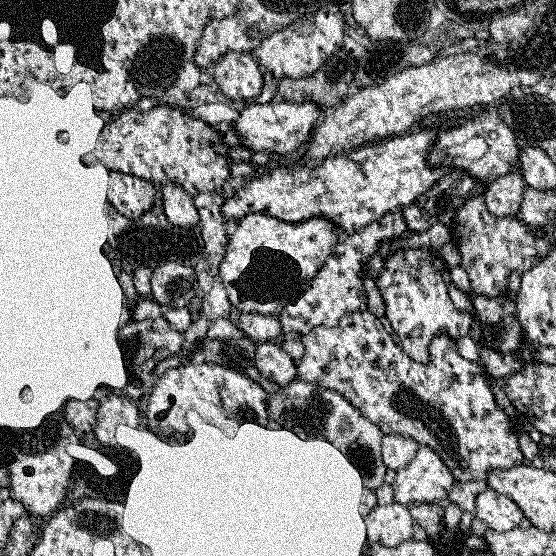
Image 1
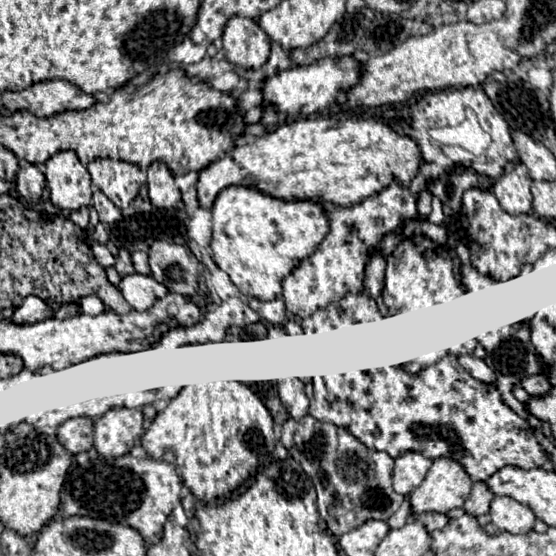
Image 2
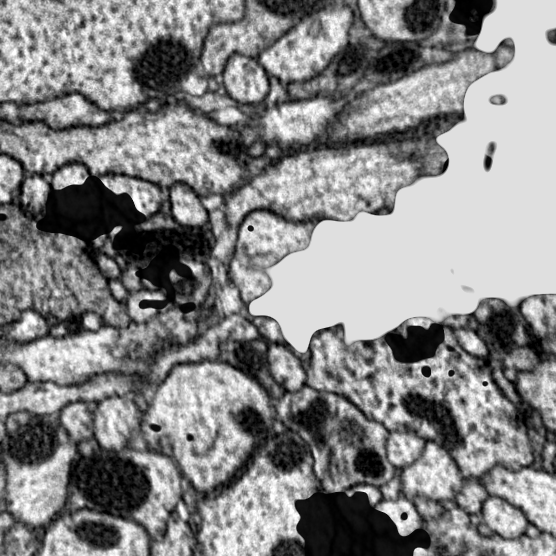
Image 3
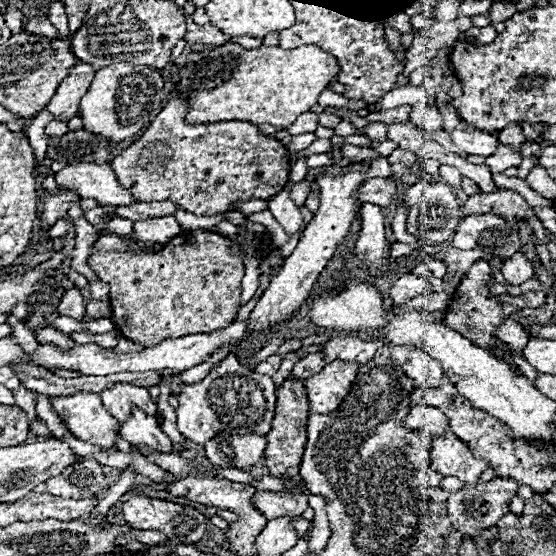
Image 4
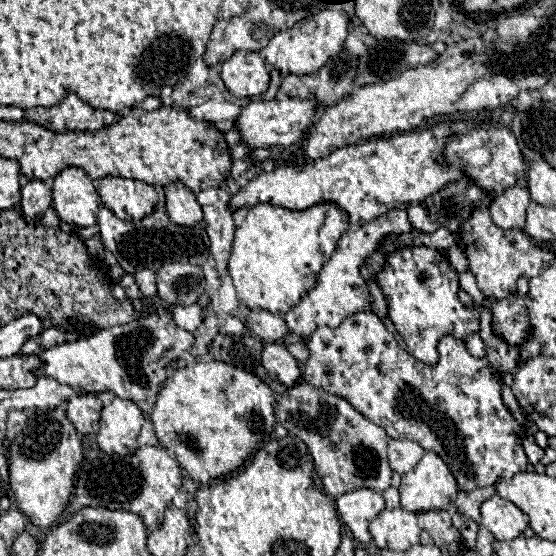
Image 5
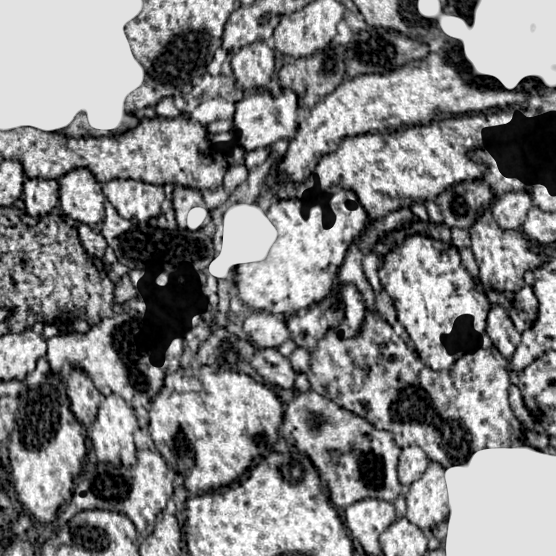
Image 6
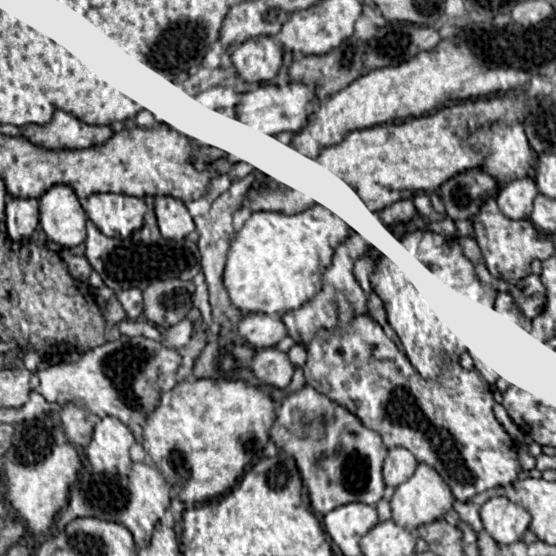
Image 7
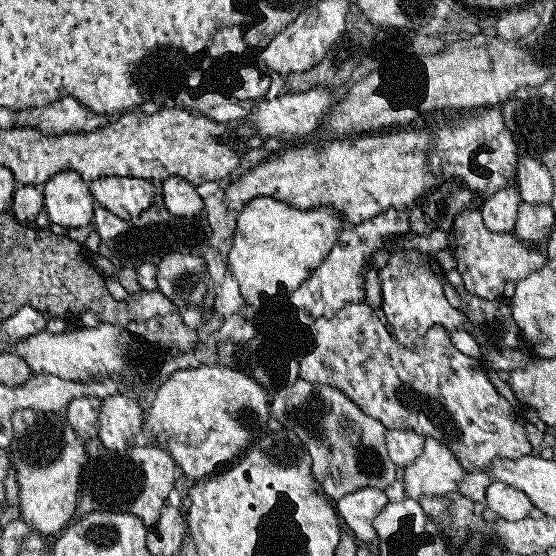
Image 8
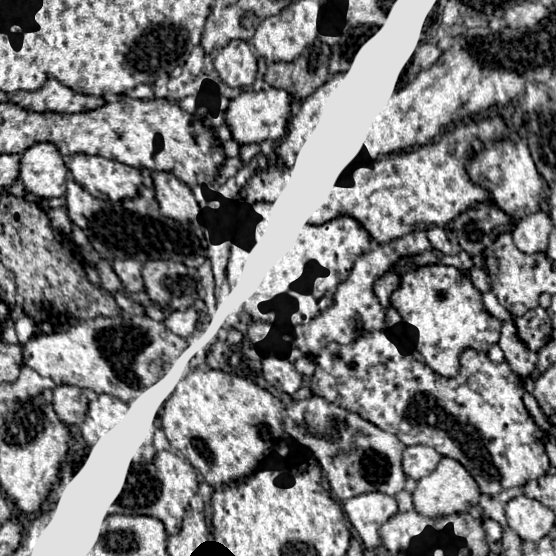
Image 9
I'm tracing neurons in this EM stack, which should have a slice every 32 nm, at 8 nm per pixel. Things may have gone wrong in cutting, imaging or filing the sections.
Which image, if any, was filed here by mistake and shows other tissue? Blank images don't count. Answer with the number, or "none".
4

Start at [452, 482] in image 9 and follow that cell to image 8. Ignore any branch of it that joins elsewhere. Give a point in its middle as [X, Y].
[437, 473]

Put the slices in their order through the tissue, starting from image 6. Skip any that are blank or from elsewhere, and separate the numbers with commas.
6, 7, 9, 5, 1, 8, 3, 2

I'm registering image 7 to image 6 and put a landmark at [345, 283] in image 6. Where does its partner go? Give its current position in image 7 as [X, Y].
[335, 285]

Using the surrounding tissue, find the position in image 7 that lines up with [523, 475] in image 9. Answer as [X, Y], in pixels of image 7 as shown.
[496, 478]

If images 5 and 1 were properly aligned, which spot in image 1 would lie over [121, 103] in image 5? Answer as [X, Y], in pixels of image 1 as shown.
[117, 104]

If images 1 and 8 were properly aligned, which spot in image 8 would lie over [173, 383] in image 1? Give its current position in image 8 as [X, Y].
[182, 385]

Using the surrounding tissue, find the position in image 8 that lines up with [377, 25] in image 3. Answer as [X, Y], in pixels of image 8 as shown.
[373, 10]

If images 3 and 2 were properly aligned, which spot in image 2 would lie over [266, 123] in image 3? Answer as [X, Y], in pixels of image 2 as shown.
[264, 89]

